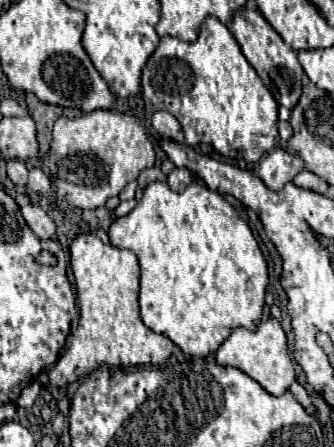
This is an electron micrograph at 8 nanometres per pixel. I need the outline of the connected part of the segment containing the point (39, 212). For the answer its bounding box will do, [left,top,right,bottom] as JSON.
[22,204,56,240]

